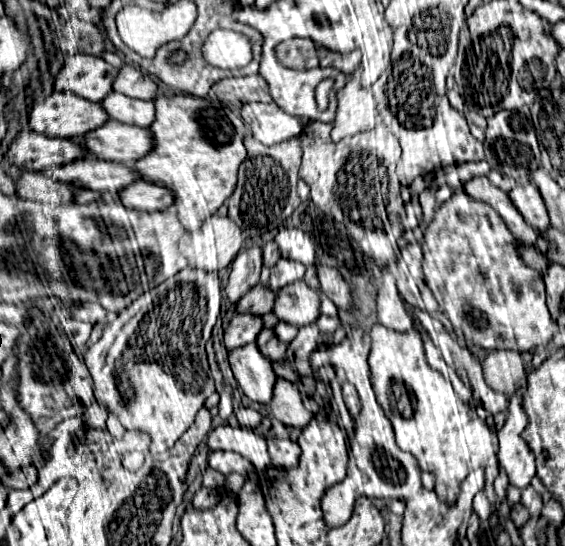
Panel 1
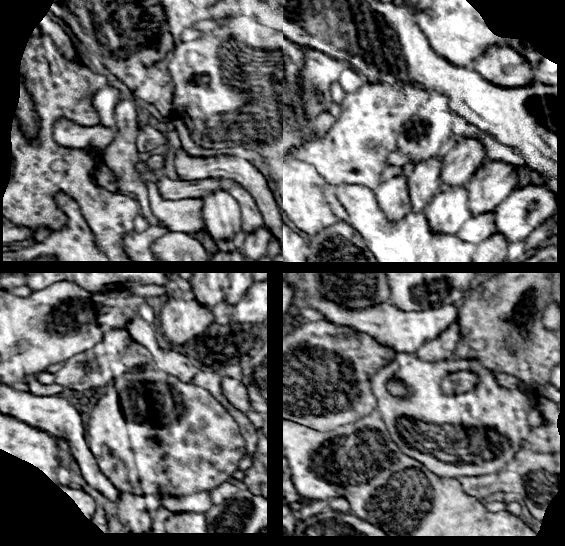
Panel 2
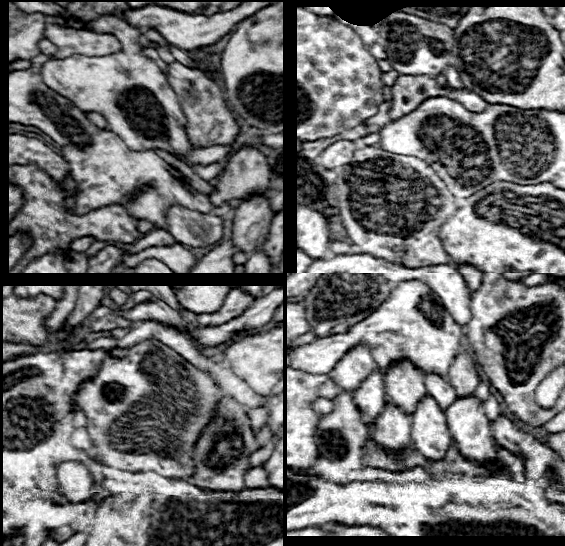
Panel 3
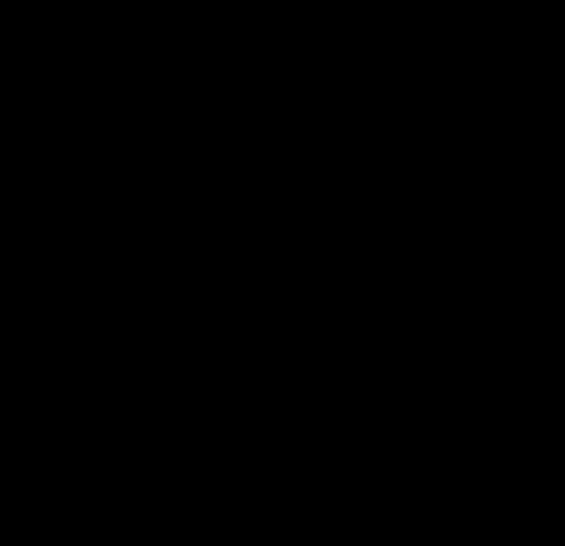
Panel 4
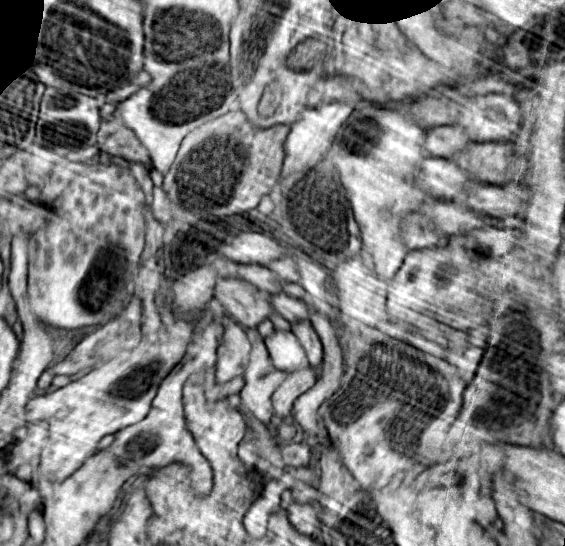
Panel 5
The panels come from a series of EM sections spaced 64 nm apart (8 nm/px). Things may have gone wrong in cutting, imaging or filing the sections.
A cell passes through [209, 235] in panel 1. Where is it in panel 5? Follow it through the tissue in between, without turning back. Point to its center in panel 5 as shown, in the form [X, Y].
[361, 296]

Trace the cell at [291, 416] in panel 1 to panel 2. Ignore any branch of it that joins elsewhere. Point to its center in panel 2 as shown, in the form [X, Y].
[183, 215]

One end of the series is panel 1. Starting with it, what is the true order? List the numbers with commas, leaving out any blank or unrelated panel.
1, 5, 2, 3

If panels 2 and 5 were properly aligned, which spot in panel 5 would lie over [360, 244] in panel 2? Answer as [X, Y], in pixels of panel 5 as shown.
[351, 226]

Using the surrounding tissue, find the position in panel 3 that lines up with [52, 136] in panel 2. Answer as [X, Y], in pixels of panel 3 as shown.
[26, 259]

